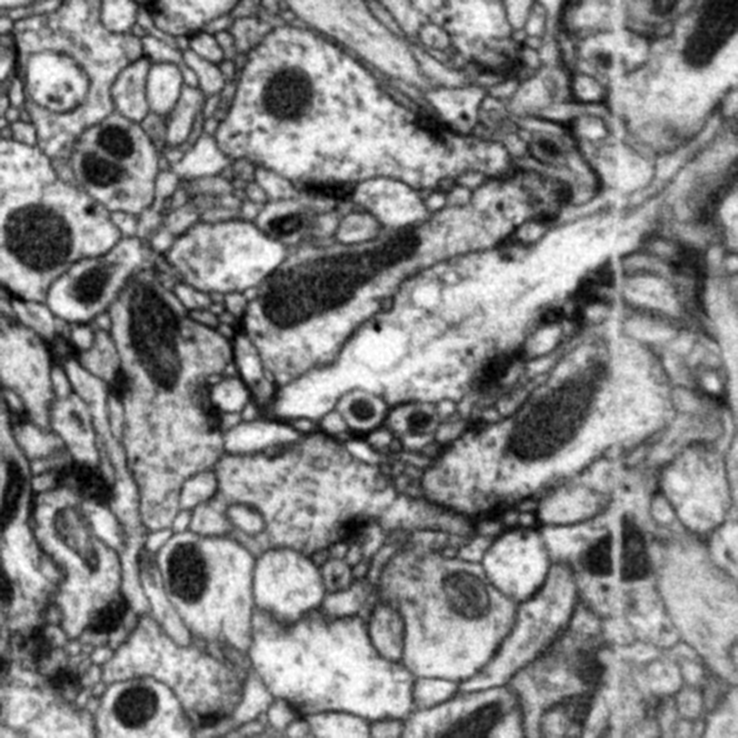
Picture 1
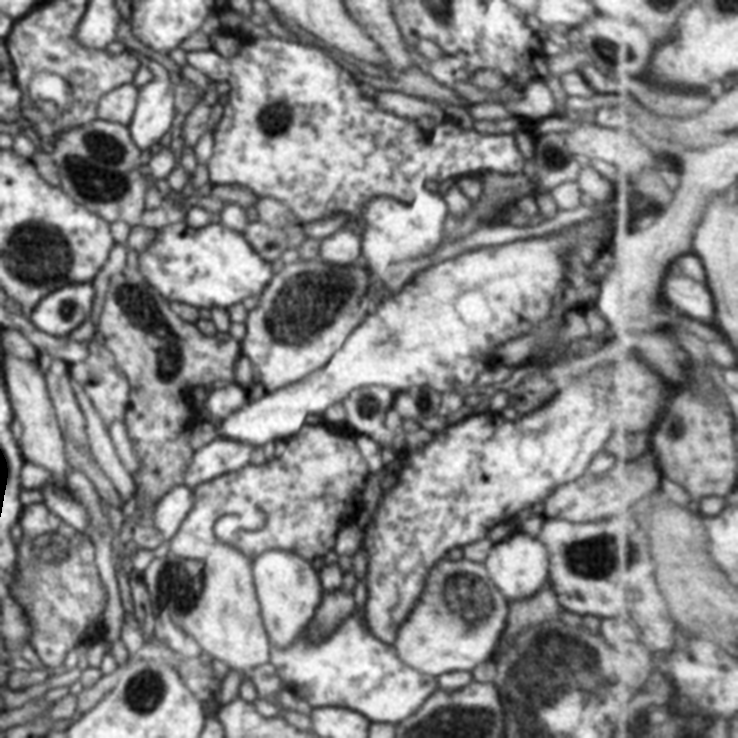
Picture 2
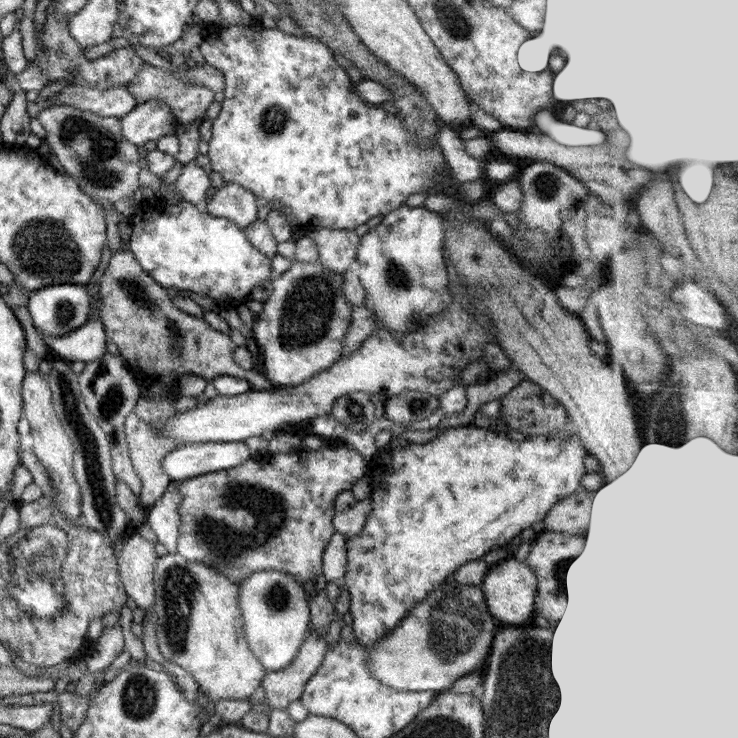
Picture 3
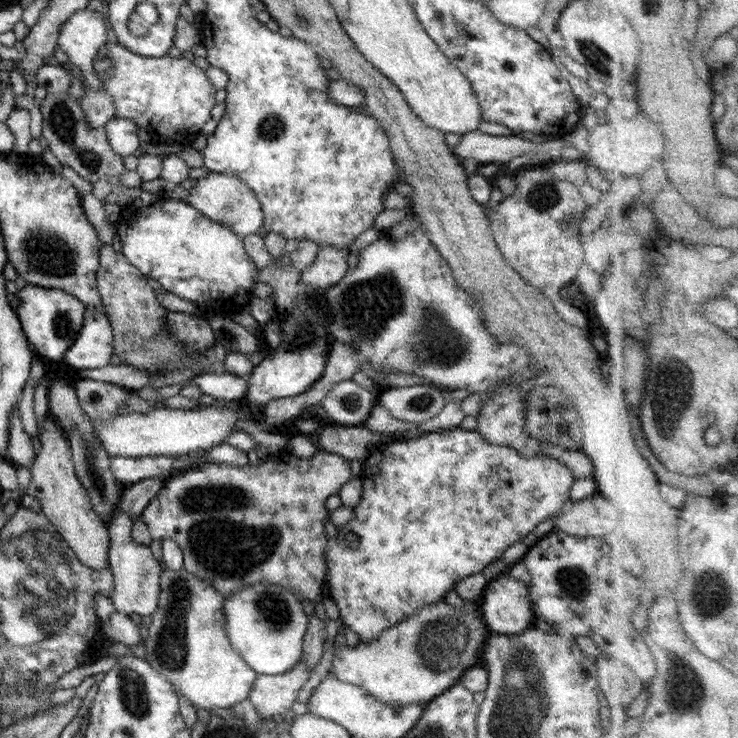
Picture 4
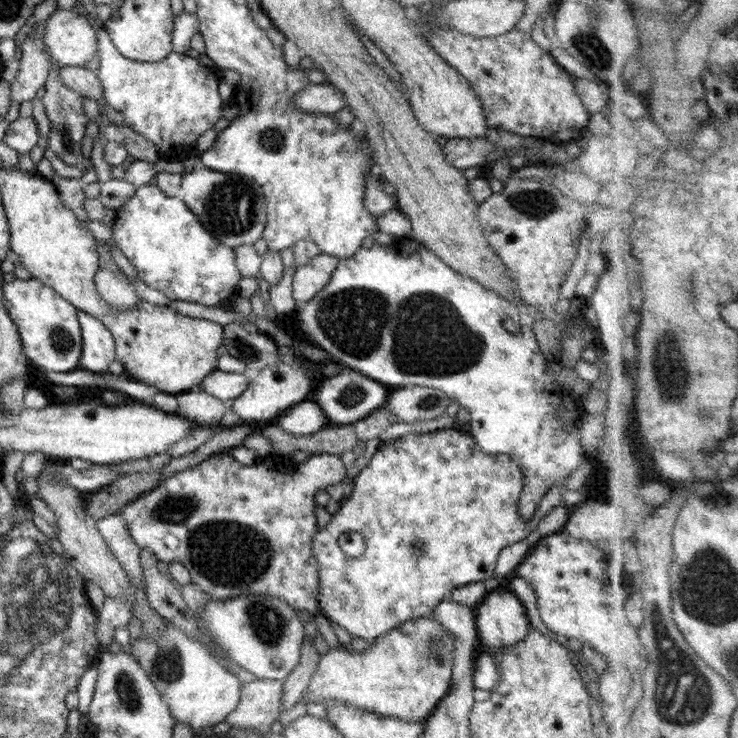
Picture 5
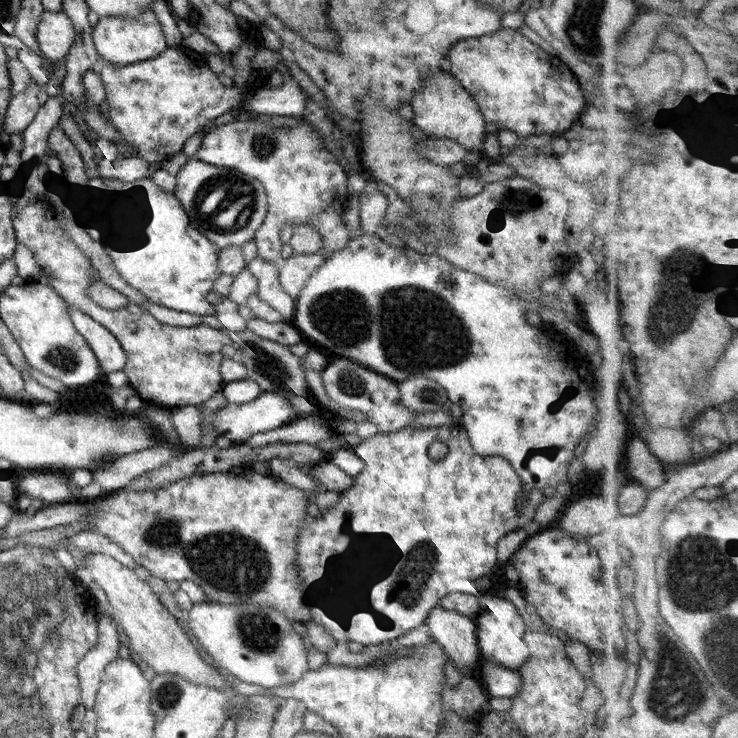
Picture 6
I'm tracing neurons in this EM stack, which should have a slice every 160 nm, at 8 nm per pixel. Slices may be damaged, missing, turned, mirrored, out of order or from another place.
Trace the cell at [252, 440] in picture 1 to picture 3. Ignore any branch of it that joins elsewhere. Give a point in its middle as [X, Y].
[193, 460]

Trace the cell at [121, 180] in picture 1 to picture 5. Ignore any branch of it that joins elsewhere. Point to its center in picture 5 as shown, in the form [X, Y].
[64, 108]

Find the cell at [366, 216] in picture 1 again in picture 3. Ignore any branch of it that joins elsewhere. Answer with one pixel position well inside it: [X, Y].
[337, 249]

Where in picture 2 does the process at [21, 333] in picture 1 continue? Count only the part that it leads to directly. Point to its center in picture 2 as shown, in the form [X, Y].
[42, 444]

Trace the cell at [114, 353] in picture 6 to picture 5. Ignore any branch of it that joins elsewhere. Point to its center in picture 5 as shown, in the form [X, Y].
[98, 351]

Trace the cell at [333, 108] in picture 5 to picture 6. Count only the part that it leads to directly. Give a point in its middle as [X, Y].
[289, 99]

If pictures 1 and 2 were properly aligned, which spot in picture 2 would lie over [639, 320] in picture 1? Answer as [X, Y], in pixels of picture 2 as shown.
[644, 310]

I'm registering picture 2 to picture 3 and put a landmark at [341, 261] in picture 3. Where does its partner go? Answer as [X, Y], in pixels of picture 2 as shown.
[336, 271]

